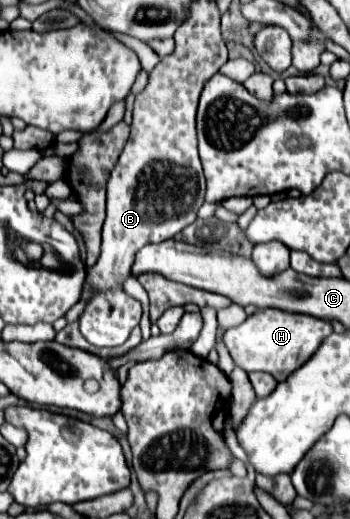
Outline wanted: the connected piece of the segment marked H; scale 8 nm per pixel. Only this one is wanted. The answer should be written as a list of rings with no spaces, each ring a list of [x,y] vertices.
[[[260,309],[242,325],[228,329],[224,333],[224,345],[228,347],[234,363],[246,373],[264,371],[276,381],[284,381],[316,353],[328,335],[332,335],[332,325],[326,319],[316,319],[312,315],[292,315],[280,309]]]

